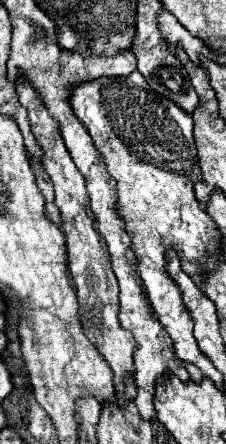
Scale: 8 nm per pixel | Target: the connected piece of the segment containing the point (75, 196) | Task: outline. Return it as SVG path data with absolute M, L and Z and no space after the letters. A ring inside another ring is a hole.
M29 84L17 86L19 104L27 108L31 132L37 140L37 144L45 150L43 156L43 168L49 174L53 186L55 186L55 204L61 210L63 220L63 234L67 240L67 256L69 256L69 270L73 276L73 282L77 286L77 300L79 300L79 320L83 326L85 336L97 346L99 354L107 360L109 368L113 370L113 384L117 392L125 390L123 378L133 376L133 348L137 348L137 342L131 332L123 330L119 324L119 286L117 278L111 270L111 258L105 248L105 242L101 240L99 232L95 230L93 214L89 212L89 196L85 192L85 178L81 172L77 172L77 166L73 164L61 134L57 132L57 124L53 124L53 118L45 112L45 106L41 104L41 98L29 88Z

